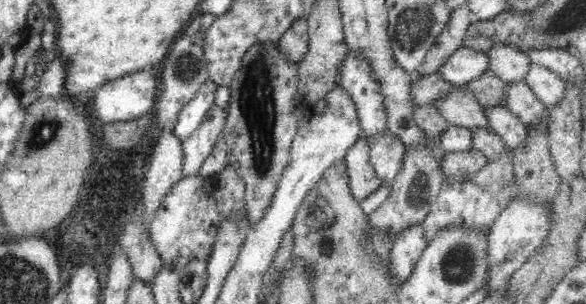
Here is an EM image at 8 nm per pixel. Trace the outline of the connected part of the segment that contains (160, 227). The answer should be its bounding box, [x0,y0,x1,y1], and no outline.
[149,175,221,271]

